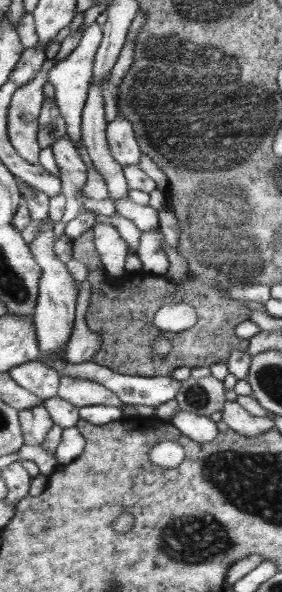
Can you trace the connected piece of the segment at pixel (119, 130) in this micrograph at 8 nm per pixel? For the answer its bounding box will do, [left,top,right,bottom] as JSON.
[105,114,141,167]

